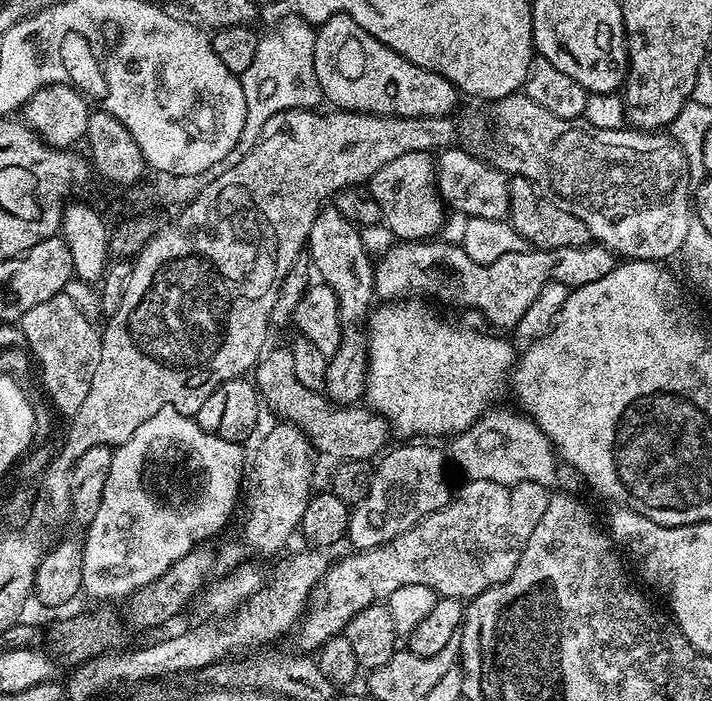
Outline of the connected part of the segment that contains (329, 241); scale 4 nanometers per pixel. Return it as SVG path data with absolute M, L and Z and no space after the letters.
M321 207L308 235L306 252L311 256L311 267L317 273L320 271L319 279L328 284L330 290L334 290L340 307L340 318L356 318L358 321L363 321L373 311L372 300L374 301L376 296L376 283L374 282L374 260L366 246L363 245L357 225L342 218L342 214L338 214L336 207Z

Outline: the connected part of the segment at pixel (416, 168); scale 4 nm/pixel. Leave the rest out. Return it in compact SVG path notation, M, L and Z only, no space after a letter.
M411 152L386 162L370 181L380 207L380 219L400 242L419 242L435 237L446 221L446 205L436 187L436 166L427 152Z

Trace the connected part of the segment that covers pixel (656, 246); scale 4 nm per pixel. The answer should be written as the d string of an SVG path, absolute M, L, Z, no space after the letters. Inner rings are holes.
M572 122L570 130L556 133L556 148L552 148L552 152L548 152L548 176L552 176L552 184L556 184L555 192L560 192L560 196L564 196L564 204L572 204L570 214L574 214L582 222L586 222L589 237L609 248L611 252L615 252L617 257L657 262L667 261L667 256L672 256L675 252L679 253L683 249L687 226L694 215L693 209L690 207L690 197L693 195L694 185L687 166L686 154L668 134L649 134L644 130L625 130L624 128L600 129L598 132L592 132L594 127L593 124L587 122Z

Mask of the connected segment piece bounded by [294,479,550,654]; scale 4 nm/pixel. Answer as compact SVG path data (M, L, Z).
M471 479L464 483L457 492L455 489L446 506L398 538L377 548L353 551L353 556L344 556L329 567L294 632L295 647L301 653L315 653L330 638L341 635L358 610L387 602L402 586L430 586L441 597L471 598L510 578L530 533L546 510L549 489L528 481L514 486Z

